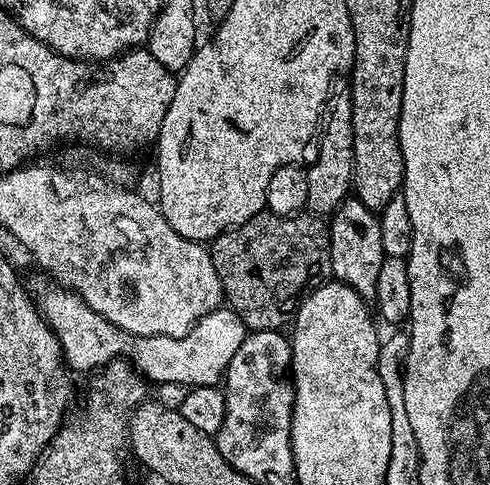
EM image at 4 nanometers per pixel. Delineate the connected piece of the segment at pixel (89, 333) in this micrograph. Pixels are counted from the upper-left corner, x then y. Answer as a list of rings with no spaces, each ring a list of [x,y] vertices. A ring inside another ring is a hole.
[[[54,288],[45,290],[43,298],[38,298],[37,308],[65,350],[65,361],[70,368],[72,365],[75,369],[94,371],[110,361],[126,359],[151,383],[218,386],[226,378],[229,363],[249,332],[247,324],[230,307],[220,307],[206,313],[184,337],[134,337],[109,323],[109,319],[99,317],[76,293]]]

